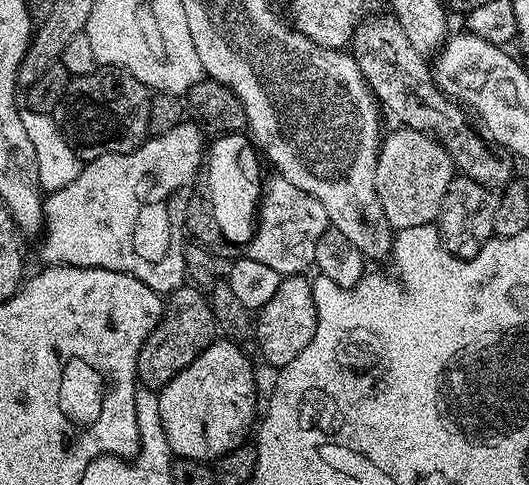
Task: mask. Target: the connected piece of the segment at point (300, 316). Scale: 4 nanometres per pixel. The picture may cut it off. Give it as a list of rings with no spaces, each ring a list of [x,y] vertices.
[[[281,276],[278,291],[254,317],[254,341],[260,353],[275,367],[289,365],[298,359],[301,351],[306,351],[316,330],[316,304],[312,294],[312,283],[307,276]]]

